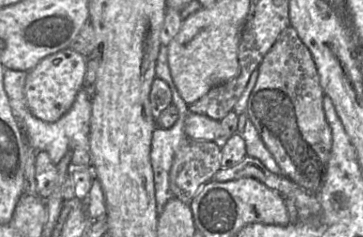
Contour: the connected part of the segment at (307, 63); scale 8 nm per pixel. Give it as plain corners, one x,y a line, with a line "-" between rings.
289,26
278,37
258,67
259,75
247,101
246,113
265,146
273,155
282,175
310,193
321,188
332,148
332,131
326,120
319,75
311,52
301,41
297,31

